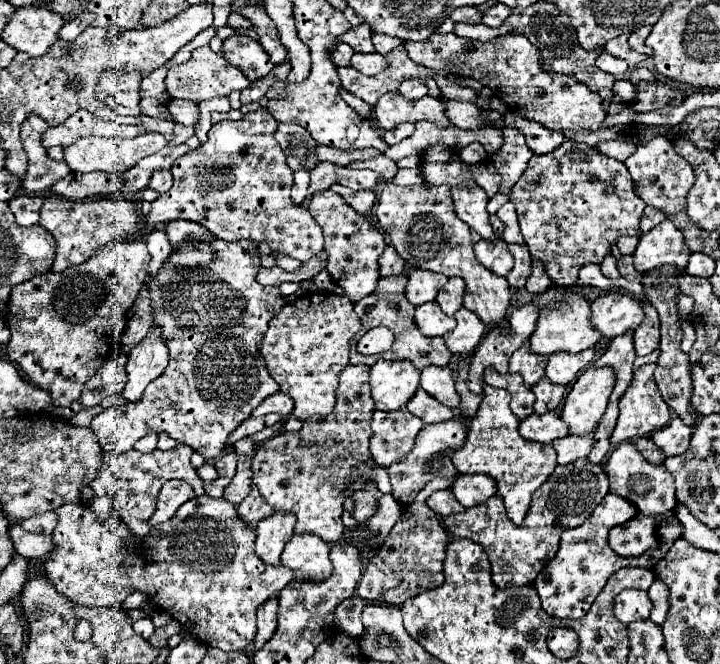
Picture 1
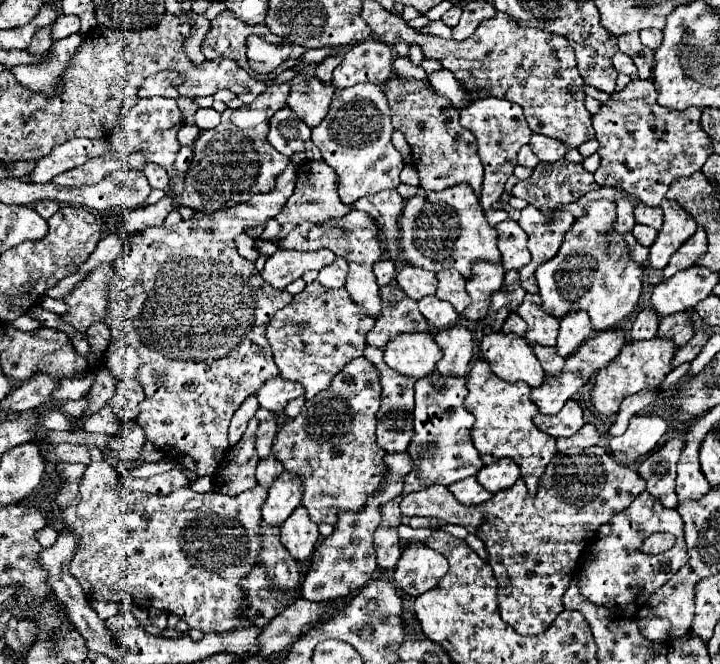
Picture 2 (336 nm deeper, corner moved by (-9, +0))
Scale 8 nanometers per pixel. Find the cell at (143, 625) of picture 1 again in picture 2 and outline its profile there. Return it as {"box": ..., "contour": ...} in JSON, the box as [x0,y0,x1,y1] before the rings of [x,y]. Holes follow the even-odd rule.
{"box":[105,614,137,632],"contour":[[[117,614],[117,616],[111,616],[105,620],[107,628],[113,632],[113,630],[121,630],[123,626],[137,626],[137,620],[133,616],[123,616],[123,614]]]}

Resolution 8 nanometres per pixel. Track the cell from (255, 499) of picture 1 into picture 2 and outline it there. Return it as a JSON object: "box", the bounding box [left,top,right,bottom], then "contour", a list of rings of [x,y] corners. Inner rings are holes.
{"box":[257,454,283,486],"contour":[[[273,454],[269,458],[261,458],[257,464],[257,482],[261,486],[271,486],[277,474],[281,474],[281,470],[283,466],[281,462],[277,462],[277,458],[273,458]]]}

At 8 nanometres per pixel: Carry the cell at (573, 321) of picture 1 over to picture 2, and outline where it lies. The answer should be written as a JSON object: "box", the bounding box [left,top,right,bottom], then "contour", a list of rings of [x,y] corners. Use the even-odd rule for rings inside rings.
{"box":[535,206,643,330],"contour":[[[585,206],[585,214],[575,220],[563,244],[551,260],[535,270],[545,312],[561,318],[575,310],[585,310],[595,330],[617,326],[639,302],[643,266],[631,258],[623,236],[613,228],[615,206]]]}

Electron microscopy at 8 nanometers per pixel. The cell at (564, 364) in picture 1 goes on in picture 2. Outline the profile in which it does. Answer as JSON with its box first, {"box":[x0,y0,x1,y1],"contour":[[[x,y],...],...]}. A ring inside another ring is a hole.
{"box":[557,310,595,358],"contour":[[[583,310],[569,314],[561,318],[561,328],[557,336],[557,352],[563,358],[567,358],[593,334],[595,334],[593,324],[589,322],[589,316]]]}

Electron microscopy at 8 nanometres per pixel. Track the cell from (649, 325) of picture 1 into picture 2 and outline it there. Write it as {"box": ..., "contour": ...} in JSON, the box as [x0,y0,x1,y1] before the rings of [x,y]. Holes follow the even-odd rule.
{"box":[657,312,695,346],"contour":[[[677,312],[677,314],[671,314],[671,316],[663,316],[657,336],[665,338],[667,334],[673,334],[673,342],[677,346],[685,346],[695,334],[693,322],[689,322],[689,314],[687,312]]]}

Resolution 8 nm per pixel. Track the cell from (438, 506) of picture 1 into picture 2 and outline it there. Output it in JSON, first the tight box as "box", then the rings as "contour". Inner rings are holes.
{"box":[449,476,491,506],"contour":[[[475,476],[473,478],[465,478],[463,482],[455,482],[453,486],[449,486],[449,490],[465,506],[483,504],[483,502],[487,502],[491,498],[491,494],[477,482]]]}

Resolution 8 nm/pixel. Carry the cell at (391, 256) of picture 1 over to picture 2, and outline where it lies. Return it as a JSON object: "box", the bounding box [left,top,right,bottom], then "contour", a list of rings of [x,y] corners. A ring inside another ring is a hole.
{"box":[373,260,397,286],"contour":[[[379,260],[379,262],[375,262],[373,272],[375,272],[377,284],[379,286],[385,286],[385,284],[391,284],[393,282],[393,278],[397,274],[397,266],[391,260]]]}

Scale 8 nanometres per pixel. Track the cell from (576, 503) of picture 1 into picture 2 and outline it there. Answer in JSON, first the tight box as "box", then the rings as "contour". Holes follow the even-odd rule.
{"box":[401,452,645,636],"contour":[[[607,452],[595,454],[573,454],[563,456],[557,454],[539,480],[539,492],[535,496],[527,494],[523,478],[519,478],[511,488],[493,494],[481,506],[463,506],[453,498],[447,486],[429,486],[425,490],[407,494],[401,502],[401,512],[405,516],[435,516],[449,524],[471,526],[471,534],[479,536],[485,542],[489,552],[489,564],[493,566],[493,574],[499,582],[499,614],[501,618],[517,630],[521,636],[541,634],[563,610],[563,594],[569,588],[573,572],[577,570],[577,562],[587,546],[587,540],[593,540],[599,526],[609,522],[615,514],[629,508],[629,504],[645,490],[645,480],[631,468],[617,464]]]}

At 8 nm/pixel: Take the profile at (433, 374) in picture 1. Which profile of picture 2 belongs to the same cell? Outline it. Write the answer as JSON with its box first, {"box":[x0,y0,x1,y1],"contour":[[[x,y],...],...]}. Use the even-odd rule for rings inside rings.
{"box":[435,324,473,376],"contour":[[[463,324],[443,328],[435,334],[435,342],[443,350],[437,370],[443,376],[467,376],[473,358],[473,334]]]}

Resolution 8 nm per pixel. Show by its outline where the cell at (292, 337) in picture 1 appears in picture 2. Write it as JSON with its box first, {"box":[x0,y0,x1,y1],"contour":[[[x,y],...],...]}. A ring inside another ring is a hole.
{"box":[267,280,375,398],"contour":[[[319,280],[305,286],[305,290],[279,310],[269,326],[267,340],[273,350],[273,358],[285,380],[301,382],[305,386],[305,398],[313,398],[325,390],[335,374],[339,374],[353,358],[363,356],[365,336],[375,326],[375,318],[365,314],[357,306],[345,288],[325,288]]]}

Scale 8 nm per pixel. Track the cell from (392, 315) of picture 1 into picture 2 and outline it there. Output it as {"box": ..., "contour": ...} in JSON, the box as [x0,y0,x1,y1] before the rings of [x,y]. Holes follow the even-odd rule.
{"box":[367,284,429,348],"contour":[[[397,284],[380,288],[381,316],[367,334],[367,344],[385,348],[391,336],[401,332],[427,332],[429,324],[417,310],[417,302],[407,298]]]}

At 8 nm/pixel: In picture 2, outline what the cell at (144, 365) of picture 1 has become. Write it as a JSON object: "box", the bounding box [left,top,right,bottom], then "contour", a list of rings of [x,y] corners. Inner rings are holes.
{"box":[109,380,145,422],"contour":[[[121,380],[117,382],[117,390],[115,390],[115,396],[109,400],[109,406],[121,422],[131,422],[137,418],[139,414],[137,406],[143,398],[145,394],[137,380]]]}

